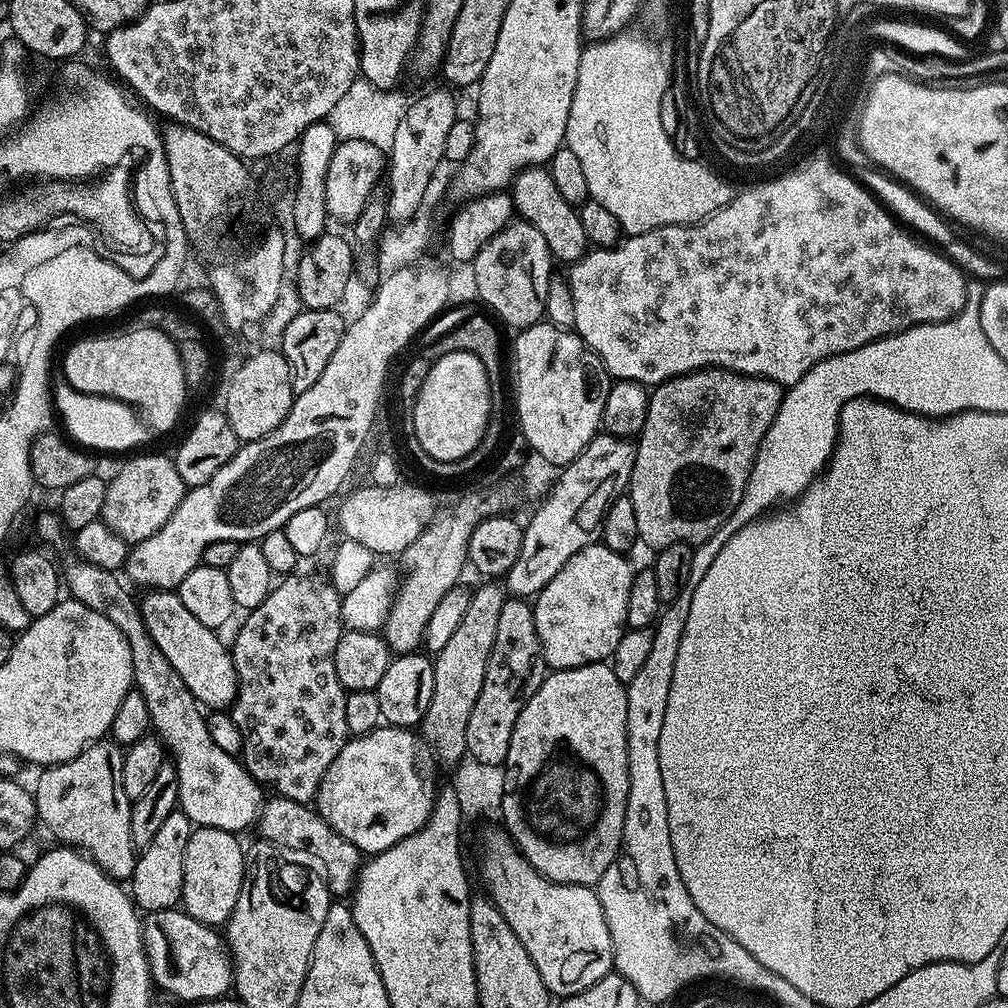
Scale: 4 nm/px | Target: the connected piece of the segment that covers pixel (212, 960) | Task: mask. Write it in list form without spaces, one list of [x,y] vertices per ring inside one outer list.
[[[179,907],[147,913],[142,923],[152,983],[159,991],[193,1002],[218,1000],[233,991],[232,957],[225,937],[213,925],[190,918]]]

